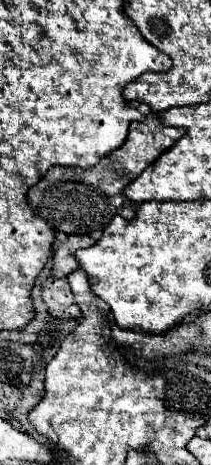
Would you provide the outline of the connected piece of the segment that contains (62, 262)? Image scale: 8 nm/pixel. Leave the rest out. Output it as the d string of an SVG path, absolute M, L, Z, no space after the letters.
M68 235L66 241L54 251L52 259L54 259L54 267L52 267L52 275L54 277L66 277L68 273L80 269L80 263L76 261L74 253L82 247L90 247L94 245L94 239L86 239L84 235Z

